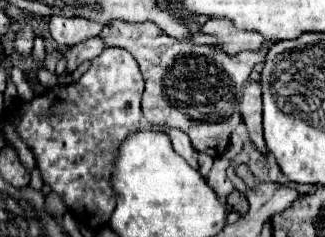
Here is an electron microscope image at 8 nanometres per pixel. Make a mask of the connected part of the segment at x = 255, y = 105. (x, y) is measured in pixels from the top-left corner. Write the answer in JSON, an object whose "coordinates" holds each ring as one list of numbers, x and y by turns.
{"coordinates":[[249,82,243,90,243,98,239,104,241,118,249,130,249,138,261,154,267,154,261,130,261,86,259,82]]}

